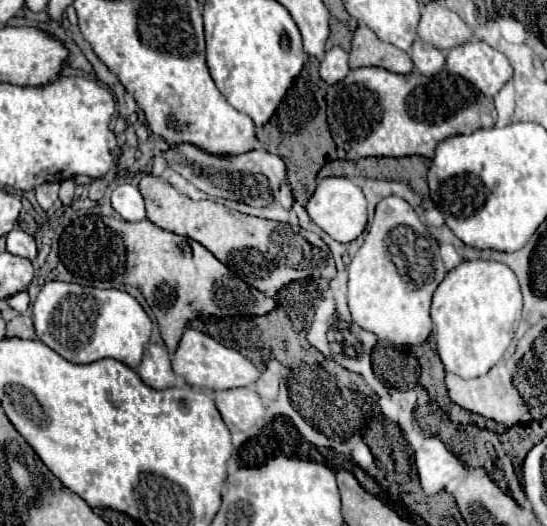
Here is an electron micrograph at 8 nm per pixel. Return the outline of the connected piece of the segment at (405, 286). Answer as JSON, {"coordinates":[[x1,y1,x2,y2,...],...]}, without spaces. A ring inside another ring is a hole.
{"coordinates":[[384,197,376,205,376,215,372,219,372,225,366,231,364,245,358,249,358,253,354,255,350,269,348,269,348,273,350,273,348,305,350,305,352,321,358,323,362,329,376,333,378,337,386,339,392,345,424,343,432,331,430,308,434,289,438,287,438,283,444,279,444,275,447,273,442,265,442,259,438,257,436,247,438,247,438,243,434,241,428,227,420,221,420,217,416,215,416,211,412,209,412,205,408,201,402,201,402,197],[398,225,412,227,414,235,420,237,420,243,424,243,424,251,420,247,418,257,422,257,422,253,432,253,432,265,436,269,432,281,424,281,424,283,416,285,414,281,408,281,404,275,400,275,400,271,394,265,392,255,388,251,388,243,386,243,388,233]]}

